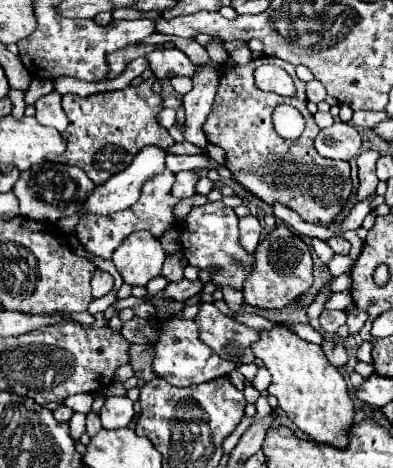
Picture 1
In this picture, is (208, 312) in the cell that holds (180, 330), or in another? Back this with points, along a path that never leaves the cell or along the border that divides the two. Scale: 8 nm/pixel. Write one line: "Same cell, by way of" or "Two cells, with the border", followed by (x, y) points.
Two cells, with the border (194, 320), (198, 329), (199, 339), (219, 355), (221, 359), (233, 361), (238, 366)

